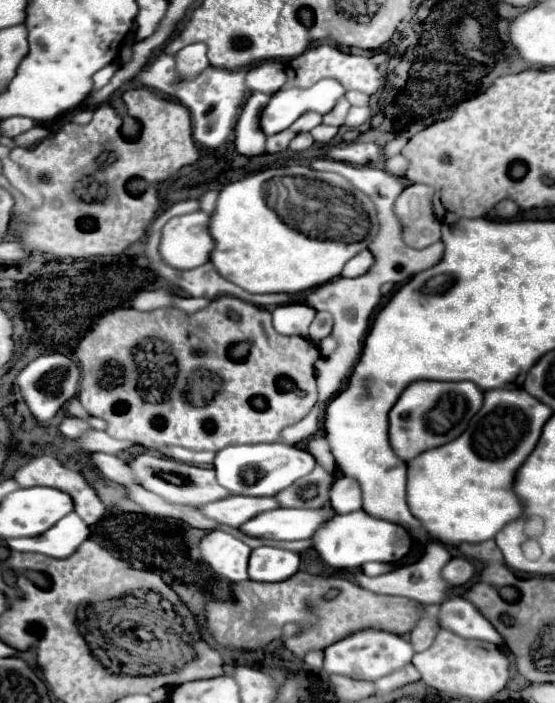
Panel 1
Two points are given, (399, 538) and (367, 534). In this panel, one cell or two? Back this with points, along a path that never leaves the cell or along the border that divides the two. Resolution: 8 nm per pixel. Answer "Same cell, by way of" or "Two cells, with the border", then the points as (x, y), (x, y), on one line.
Same cell, by way of (381, 540)

